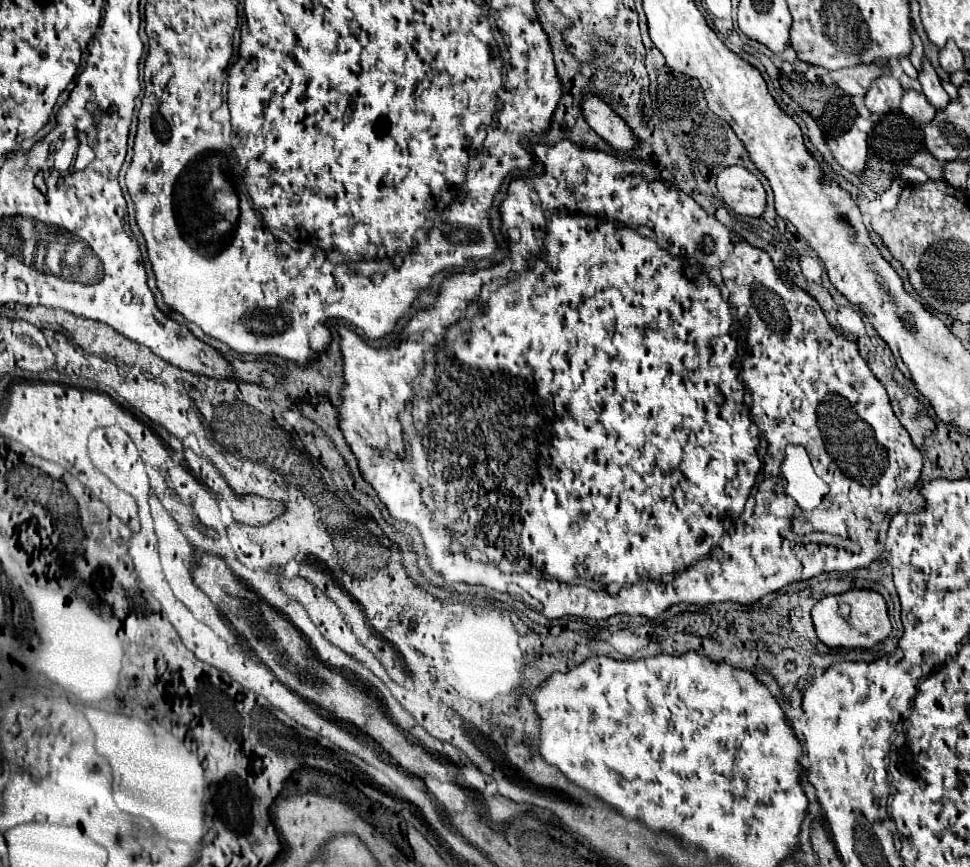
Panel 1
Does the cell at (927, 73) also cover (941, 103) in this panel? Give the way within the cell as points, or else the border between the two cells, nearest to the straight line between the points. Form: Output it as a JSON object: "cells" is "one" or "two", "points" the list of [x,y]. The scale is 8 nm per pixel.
{"cells":"one","points":[[930,92]]}

